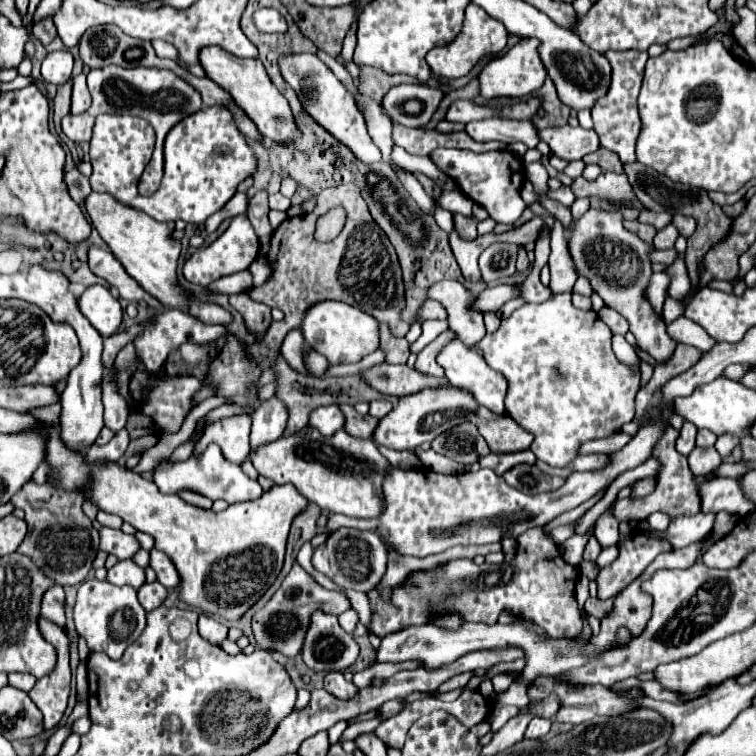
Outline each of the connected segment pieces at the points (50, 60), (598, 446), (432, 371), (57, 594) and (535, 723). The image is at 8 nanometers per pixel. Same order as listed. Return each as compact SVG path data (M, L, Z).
M67 49L51 51L51 53L47 53L47 57L41 65L41 75L45 81L61 85L71 77L71 69L73 69L73 55Z
M617 433L607 439L595 439L595 441L583 443L579 453L613 453L613 451L625 447L629 441L631 441L631 437L627 433Z
M451 329L443 331L435 341L431 341L419 355L417 355L417 363L415 363L415 369L421 371L421 373L429 373L429 375L435 375L435 377L443 377L443 369L441 365L437 365L435 357L437 353L445 347L445 343L453 341L455 333Z
M59 585L47 589L45 599L41 599L41 615L61 627L65 627L65 591Z
M533 717L533 721L527 727L525 737L527 739L539 739L539 737L549 733L549 727L551 727L551 719L547 719L547 717Z

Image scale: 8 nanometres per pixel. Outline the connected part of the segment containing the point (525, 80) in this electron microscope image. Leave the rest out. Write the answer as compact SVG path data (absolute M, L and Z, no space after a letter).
M521 39L503 57L491 59L479 73L479 93L485 99L493 99L493 97L523 97L537 91L547 77L537 47L539 47L537 39Z

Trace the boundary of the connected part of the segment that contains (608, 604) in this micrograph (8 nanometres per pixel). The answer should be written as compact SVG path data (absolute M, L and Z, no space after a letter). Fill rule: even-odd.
M589 597L587 601L585 601L585 611L589 613L589 615L595 615L597 619L601 619L605 613L609 613L611 611L611 607L613 607L613 599L609 599L609 601L601 601L599 597Z

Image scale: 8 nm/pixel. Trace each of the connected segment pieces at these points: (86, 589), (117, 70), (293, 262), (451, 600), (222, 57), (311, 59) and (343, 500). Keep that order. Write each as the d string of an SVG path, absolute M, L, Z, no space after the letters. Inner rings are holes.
M87 579L79 585L77 603L73 609L75 629L87 639L91 651L103 651L111 659L119 659L123 651L143 633L145 629L145 609L137 601L137 591L129 585L117 587L107 581Z
M107 65L101 69L91 69L87 73L87 85L89 93L93 97L91 107L81 115L65 115L61 119L63 133L75 141L75 143L87 143L91 141L91 127L97 115L101 113L117 113L117 115L137 115L149 121L149 125L155 129L155 149L149 165L145 167L141 179L139 179L139 193L141 195L153 195L159 189L161 177L163 177L163 141L167 131L181 121L183 117L199 111L203 107L201 95L183 79L179 79L173 71L167 69L149 69L149 67L117 67Z
M353 183L321 191L313 213L291 219L287 217L279 225L279 239L271 239L267 261L271 267L271 275L261 287L247 289L247 295L253 301L265 303L267 307L281 309L285 317L279 322L272 322L265 343L249 345L251 355L257 357L263 369L269 367L273 357L279 353L287 331L299 327L305 309L317 301L335 299L353 305L375 317L379 323L387 323L395 337L405 337L405 333L409 331L409 325L399 319L399 311L405 307L405 299L401 267L395 249L383 229L373 221L367 203L361 197L361 191ZM333 207L343 207L347 211L347 221L343 231L333 241L321 243L313 237L315 221L319 215L327 213Z
M533 527L525 533L521 533L521 537L517 537L517 553L513 557L511 563L501 563L501 565L475 565L473 561L463 561L461 559L453 559L445 565L445 569L441 569L441 573L433 573L433 571L417 571L413 573L407 581L403 581L391 595L391 603L385 603L377 591L369 591L369 599L371 599L371 609L373 609L373 617L371 617L371 633L375 633L377 637L385 637L387 633L393 633L397 629L403 629L407 625L421 625L427 623L431 615L435 613L445 613L445 611L459 611L463 613L465 621L483 621L483 623L497 623L497 615L501 609L509 609L515 617L523 619L523 621L531 621L539 627L543 627L551 637L575 637L581 633L583 629L583 617L577 605L577 597L575 597L575 583L579 577L579 567L571 565L563 559L557 543L553 541L551 533L545 531L543 527Z
M205 47L201 51L199 59L201 59L201 65L203 65L207 77L211 81L215 81L219 87L223 87L233 97L233 101L247 113L247 117L257 125L257 129L263 137L267 137L279 145L289 145L301 135L301 131L297 131L297 123L293 119L287 99L271 83L267 71L259 59L241 59L219 47Z
M311 53L281 55L279 71L281 71L283 79L295 89L305 111L311 117L315 117L315 121L319 125L323 125L333 137L337 137L341 143L345 143L361 161L375 163L381 159L381 151L369 137L369 131L365 129L365 119L357 111L353 95L341 85L341 81L331 73L331 69L317 55L311 55Z
M313 427L281 437L251 453L251 461L259 475L275 483L293 483L297 491L309 501L329 513L345 513L349 517L365 519L381 513L381 483L389 461L379 453L371 439L351 437L339 429L333 437L317 433Z

